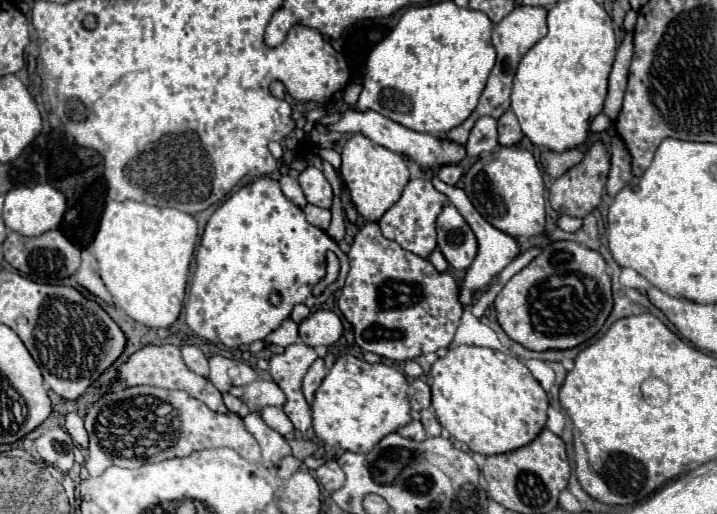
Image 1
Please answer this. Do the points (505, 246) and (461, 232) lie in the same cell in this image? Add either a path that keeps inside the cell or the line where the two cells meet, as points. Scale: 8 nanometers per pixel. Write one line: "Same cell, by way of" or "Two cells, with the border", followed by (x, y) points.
Two cells, with the border (449, 203), (457, 208), (457, 211), (465, 218), (465, 221), (469, 224), (477, 238), (477, 256), (473, 264), (466, 271)

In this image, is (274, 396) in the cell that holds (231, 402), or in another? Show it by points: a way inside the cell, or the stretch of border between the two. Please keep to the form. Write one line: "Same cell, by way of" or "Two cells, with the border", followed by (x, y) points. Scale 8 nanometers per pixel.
Two cells, with the border (241, 398), (241, 401), (243, 401), (243, 403), (245, 403), (245, 405), (247, 405), (248, 407)

